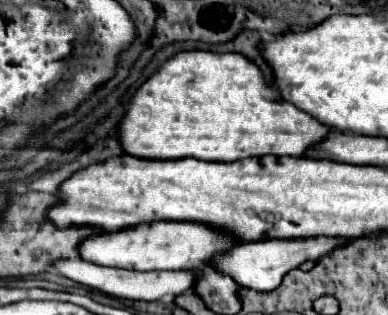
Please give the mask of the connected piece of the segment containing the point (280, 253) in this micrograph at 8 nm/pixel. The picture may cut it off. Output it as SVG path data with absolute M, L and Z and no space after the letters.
M313 236L313 238L295 238L295 240L259 240L259 242L249 242L233 248L229 254L217 256L213 262L219 272L225 272L227 276L233 276L243 288L251 288L257 292L269 292L277 288L283 280L283 276L297 268L305 260L317 262L319 258L327 256L333 252L333 248L341 248L345 244L353 242L351 238L341 238L341 236Z

